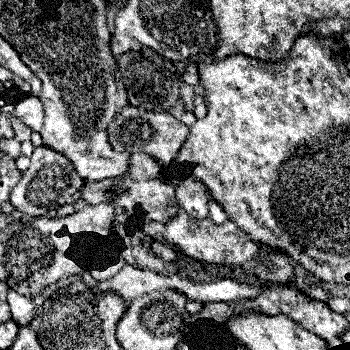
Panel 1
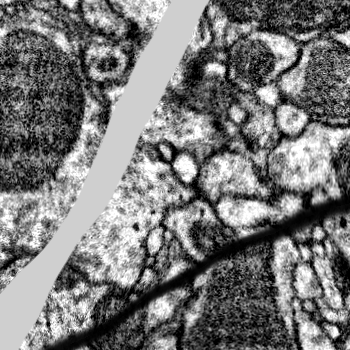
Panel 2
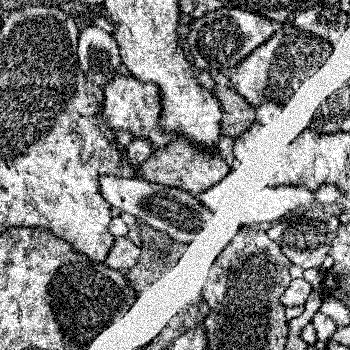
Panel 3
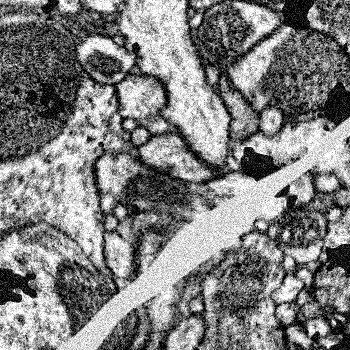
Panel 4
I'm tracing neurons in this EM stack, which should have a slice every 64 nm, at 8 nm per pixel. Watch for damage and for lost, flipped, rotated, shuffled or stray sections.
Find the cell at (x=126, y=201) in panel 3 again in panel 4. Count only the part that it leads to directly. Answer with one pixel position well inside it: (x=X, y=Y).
(x=156, y=192)

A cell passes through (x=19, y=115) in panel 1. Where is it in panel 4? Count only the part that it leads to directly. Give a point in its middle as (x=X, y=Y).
(x=291, y=287)

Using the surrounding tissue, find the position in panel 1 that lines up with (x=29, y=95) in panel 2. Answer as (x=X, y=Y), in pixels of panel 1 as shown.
(x=330, y=199)

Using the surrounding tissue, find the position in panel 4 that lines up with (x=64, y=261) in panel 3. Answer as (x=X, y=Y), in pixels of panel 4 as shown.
(x=66, y=263)

